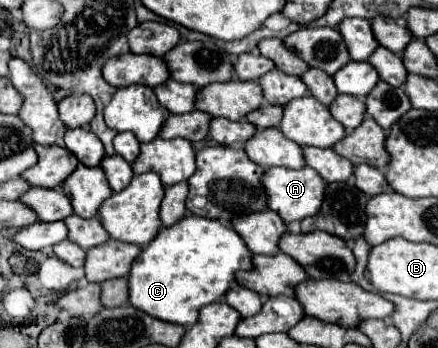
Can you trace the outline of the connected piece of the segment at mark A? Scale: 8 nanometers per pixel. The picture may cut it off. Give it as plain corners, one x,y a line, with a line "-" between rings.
271,167
267,169
263,177
263,187
269,191
269,207
281,215
285,223
291,223
295,219
305,219
315,215
319,207
323,205
323,191
327,189
327,183
319,179
317,171
311,171
311,167
303,169
285,169
285,167

